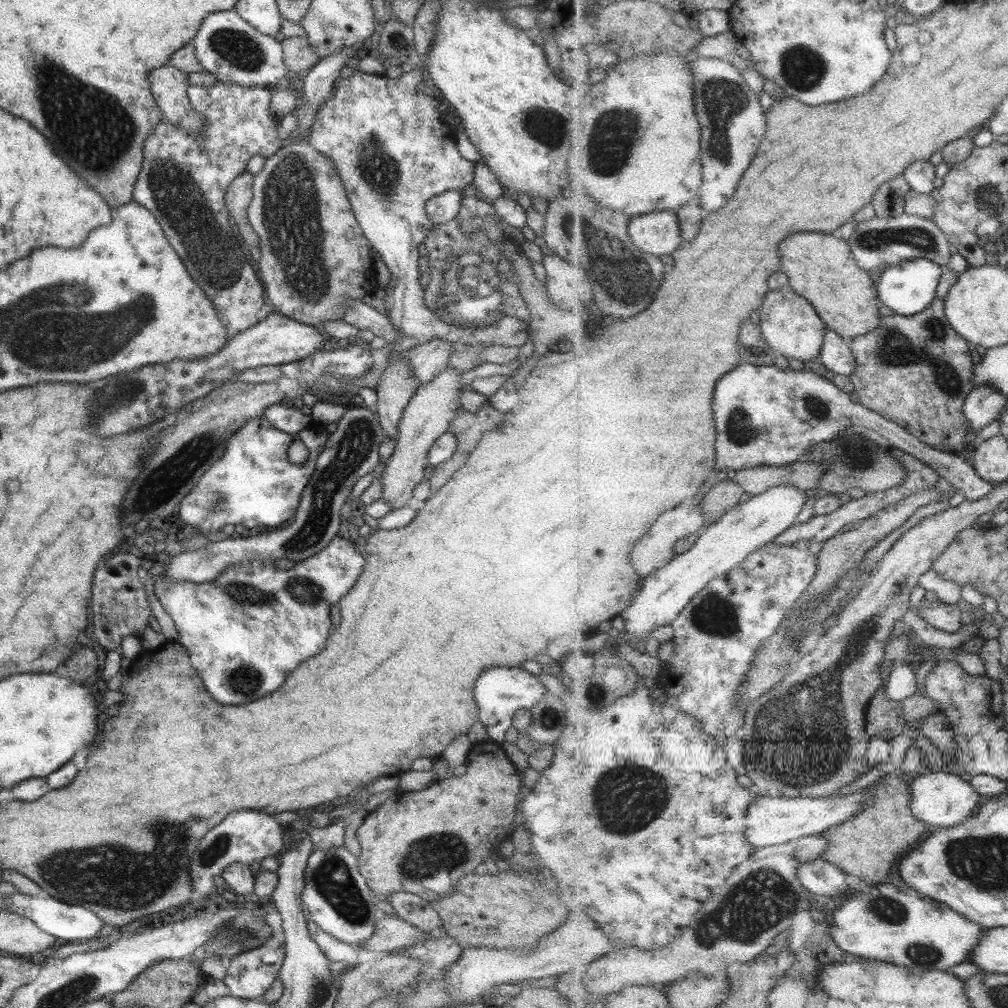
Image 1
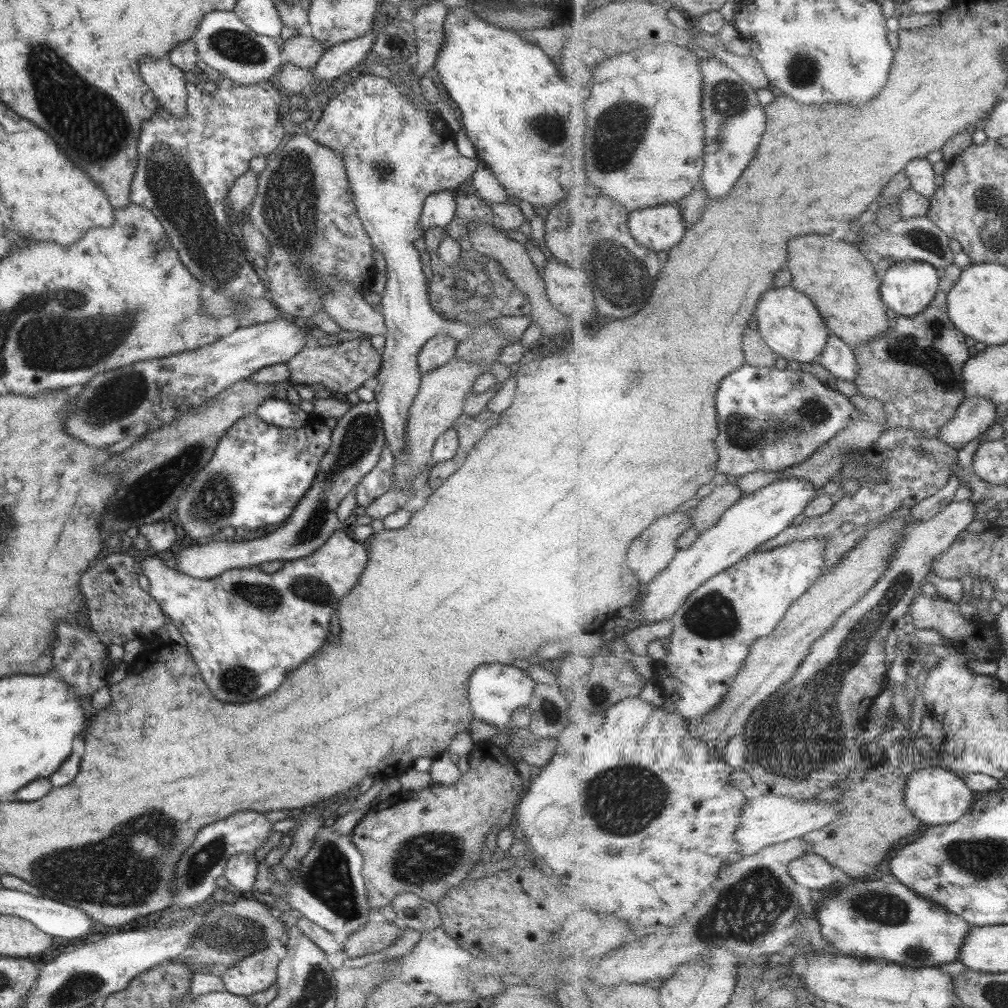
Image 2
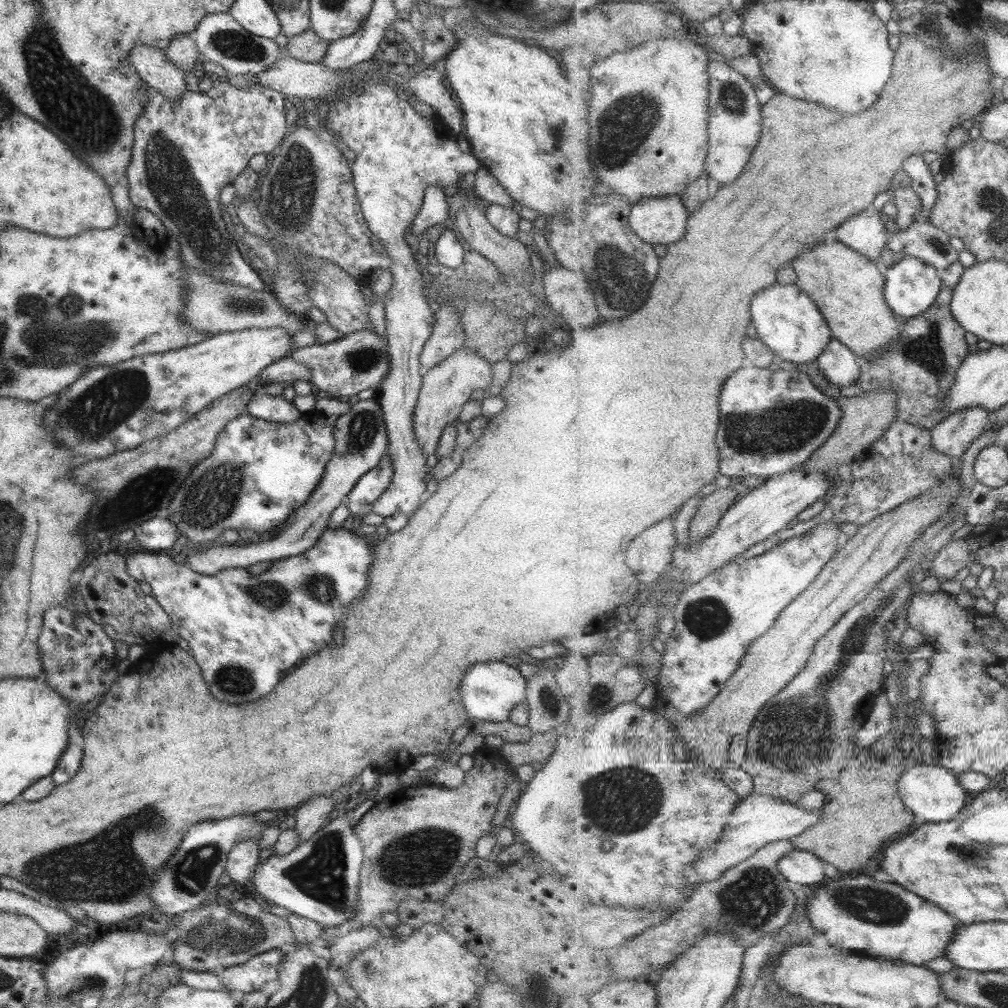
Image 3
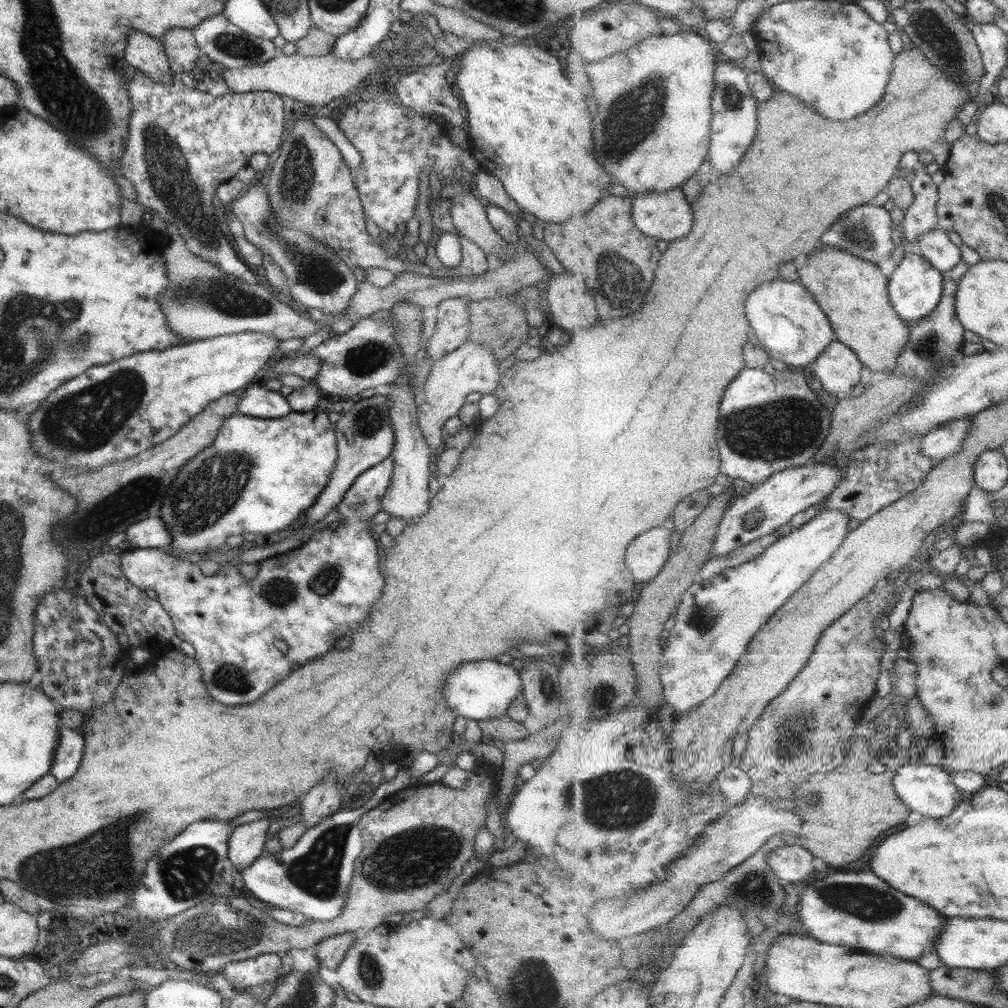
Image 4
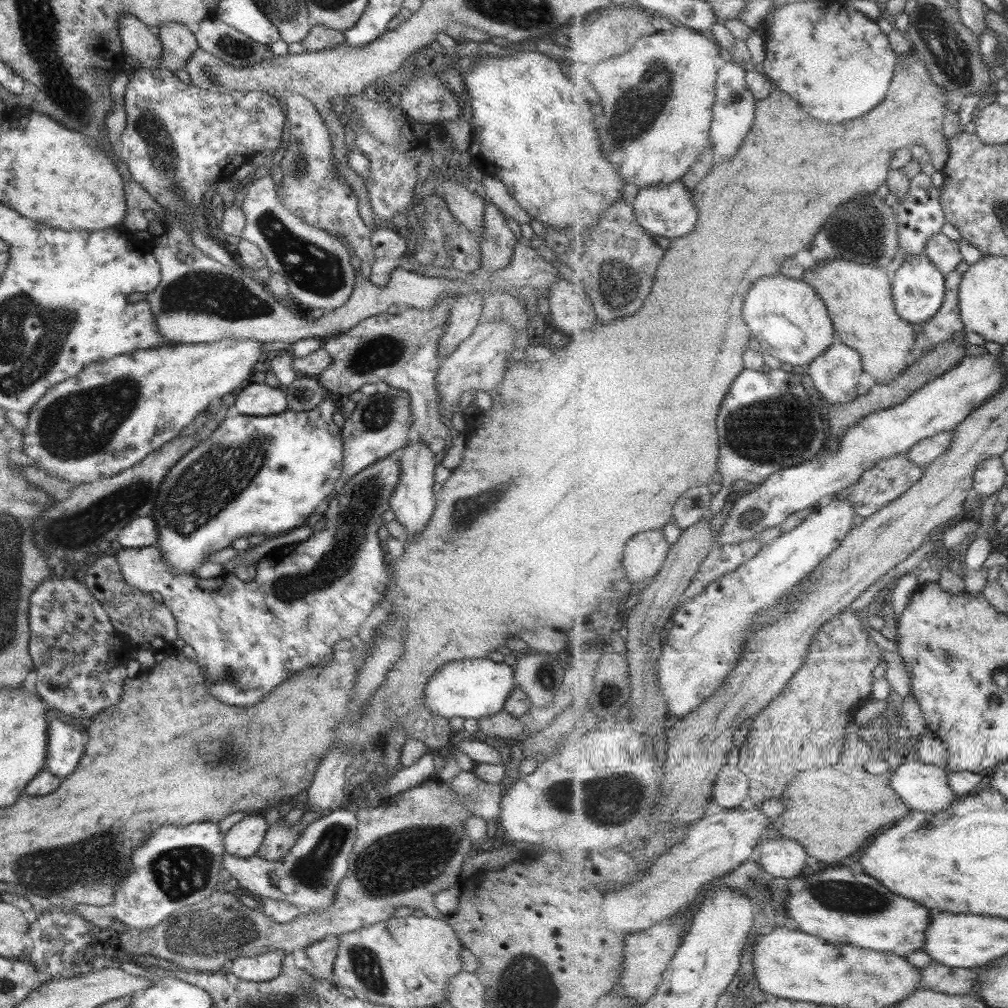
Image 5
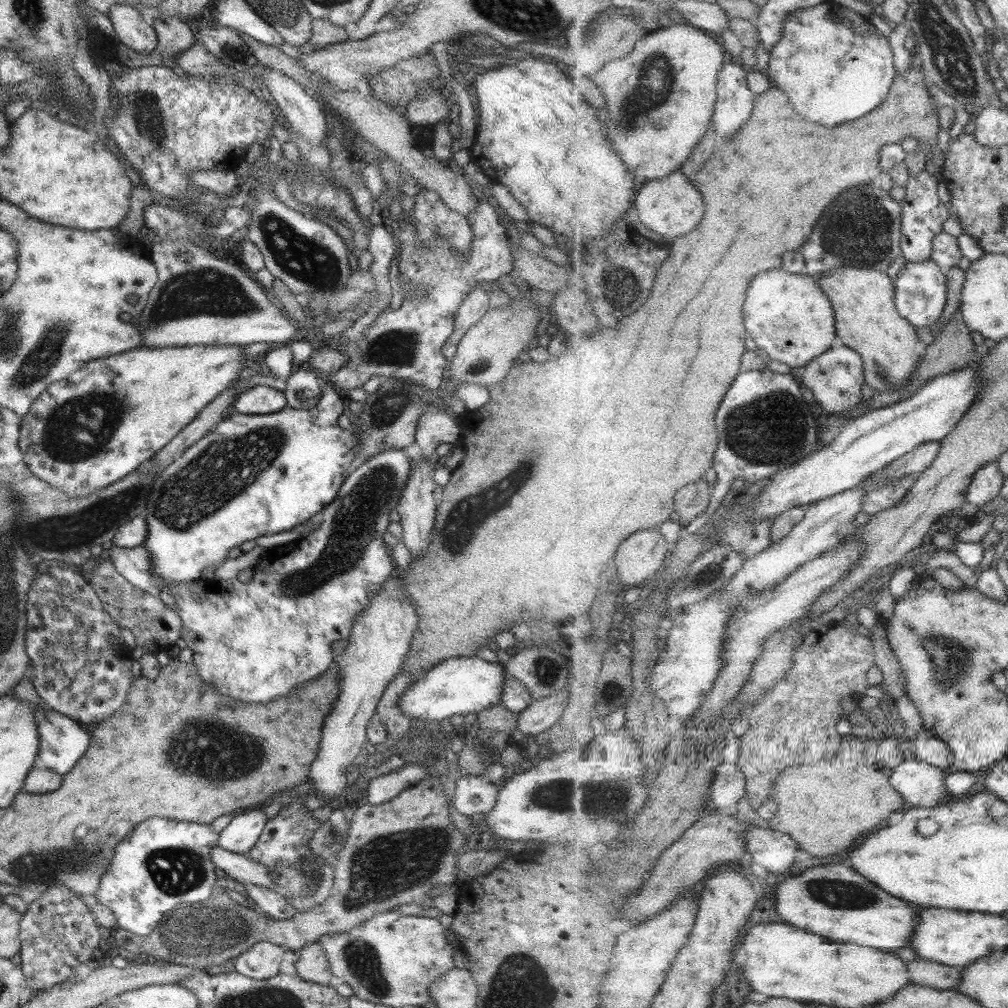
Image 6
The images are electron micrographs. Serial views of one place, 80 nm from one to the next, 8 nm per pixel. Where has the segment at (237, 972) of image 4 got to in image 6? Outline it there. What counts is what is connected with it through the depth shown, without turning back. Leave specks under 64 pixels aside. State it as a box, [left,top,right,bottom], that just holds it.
[235,942,285,980]

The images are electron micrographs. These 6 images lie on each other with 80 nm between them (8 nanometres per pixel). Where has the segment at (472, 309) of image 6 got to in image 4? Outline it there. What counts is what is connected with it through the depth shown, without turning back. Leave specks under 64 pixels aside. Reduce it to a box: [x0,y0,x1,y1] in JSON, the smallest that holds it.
[423,298,469,362]

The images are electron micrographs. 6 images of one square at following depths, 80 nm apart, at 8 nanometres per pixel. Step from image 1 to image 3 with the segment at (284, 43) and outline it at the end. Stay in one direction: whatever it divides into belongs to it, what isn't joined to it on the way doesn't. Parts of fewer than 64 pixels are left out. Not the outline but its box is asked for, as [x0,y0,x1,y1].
[282,28,328,62]

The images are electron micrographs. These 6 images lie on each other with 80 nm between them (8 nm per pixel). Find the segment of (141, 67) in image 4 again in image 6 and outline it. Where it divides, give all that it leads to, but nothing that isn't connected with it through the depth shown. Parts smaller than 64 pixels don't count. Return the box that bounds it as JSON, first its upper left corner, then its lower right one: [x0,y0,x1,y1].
[108,4,156,53]

